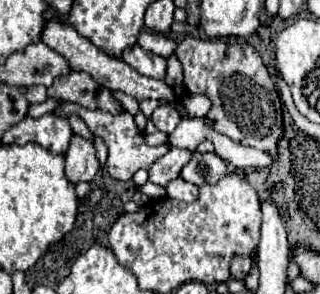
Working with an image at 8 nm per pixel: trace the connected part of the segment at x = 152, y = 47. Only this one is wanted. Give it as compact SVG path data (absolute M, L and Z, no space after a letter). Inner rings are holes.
M142 31L140 39L138 39L138 45L142 49L148 49L148 51L152 51L156 55L162 55L162 57L172 55L174 47L176 47L176 43L170 37L158 35L158 33L146 33L146 31Z

